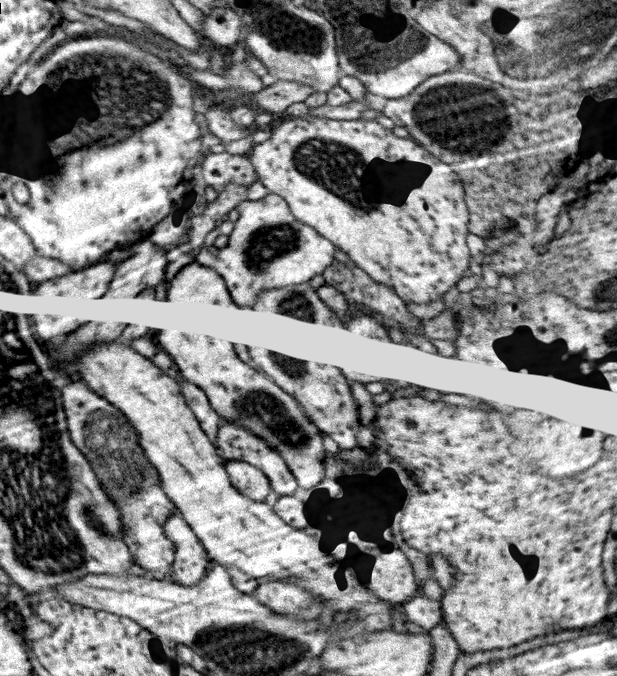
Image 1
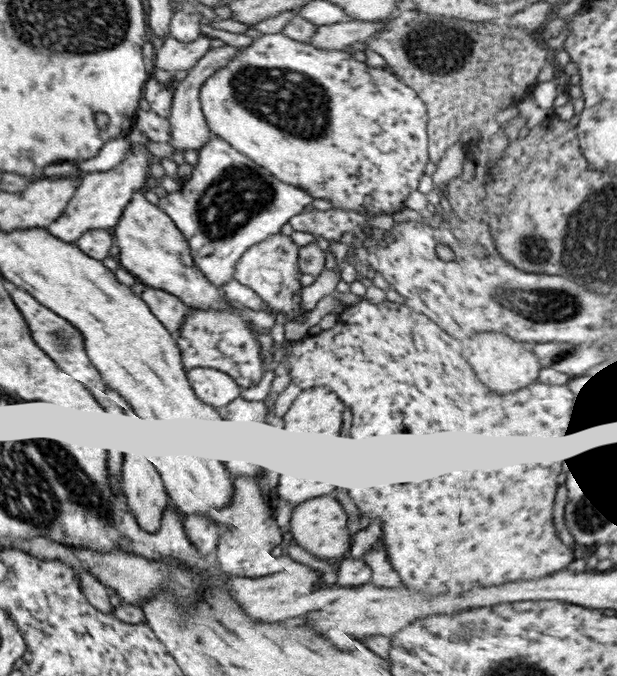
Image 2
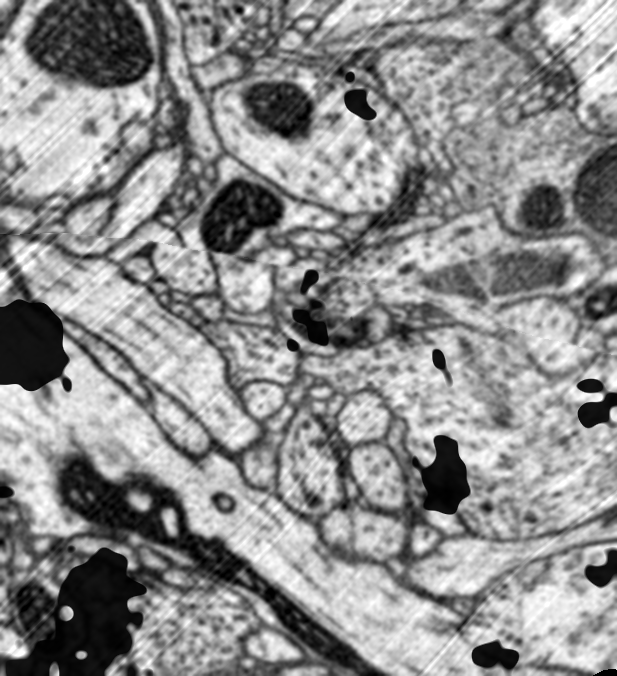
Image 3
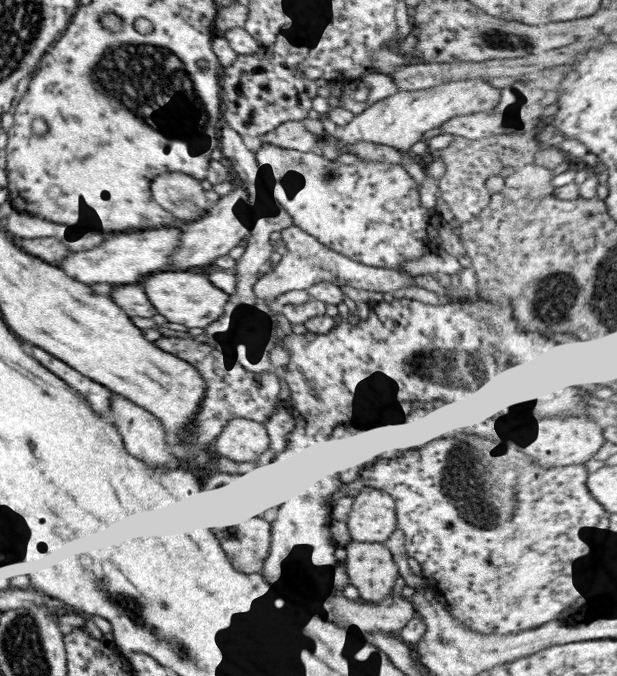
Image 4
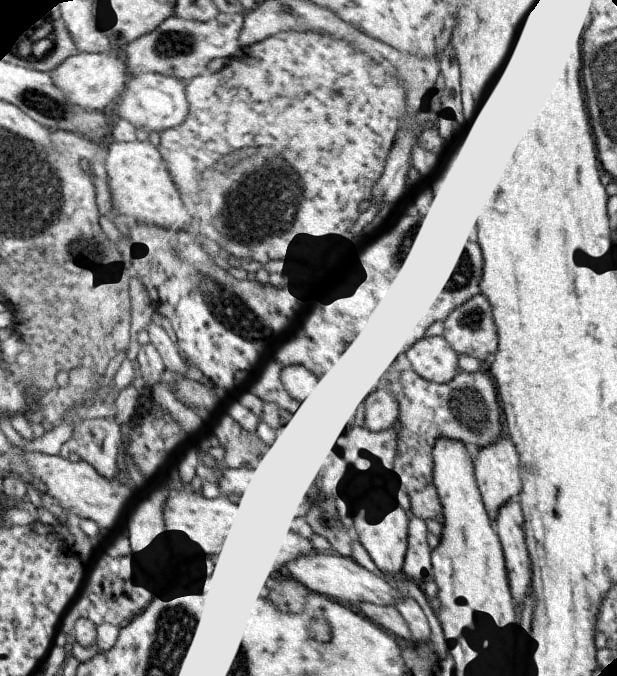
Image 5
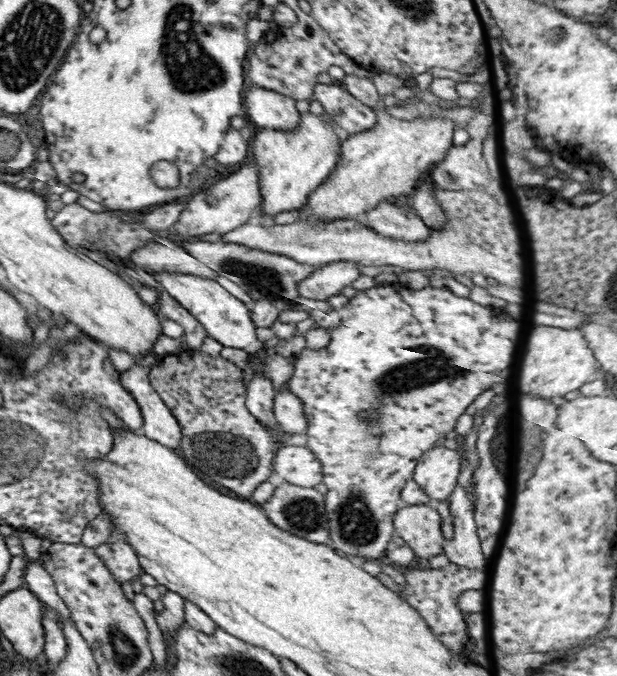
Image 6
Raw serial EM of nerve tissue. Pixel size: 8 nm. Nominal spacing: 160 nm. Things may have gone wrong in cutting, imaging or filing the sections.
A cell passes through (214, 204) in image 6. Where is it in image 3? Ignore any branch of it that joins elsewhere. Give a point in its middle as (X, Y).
(82, 226)

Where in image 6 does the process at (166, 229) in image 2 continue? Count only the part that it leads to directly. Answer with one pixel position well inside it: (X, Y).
(225, 319)

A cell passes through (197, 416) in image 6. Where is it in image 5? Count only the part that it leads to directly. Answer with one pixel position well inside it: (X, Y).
(466, 410)

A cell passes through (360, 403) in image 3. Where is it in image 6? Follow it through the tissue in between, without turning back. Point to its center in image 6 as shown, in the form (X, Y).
(437, 470)

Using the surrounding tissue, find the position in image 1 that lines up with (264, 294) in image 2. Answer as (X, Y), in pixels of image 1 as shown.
(293, 386)

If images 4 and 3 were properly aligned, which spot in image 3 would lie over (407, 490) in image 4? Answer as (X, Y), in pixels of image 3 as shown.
(406, 381)

